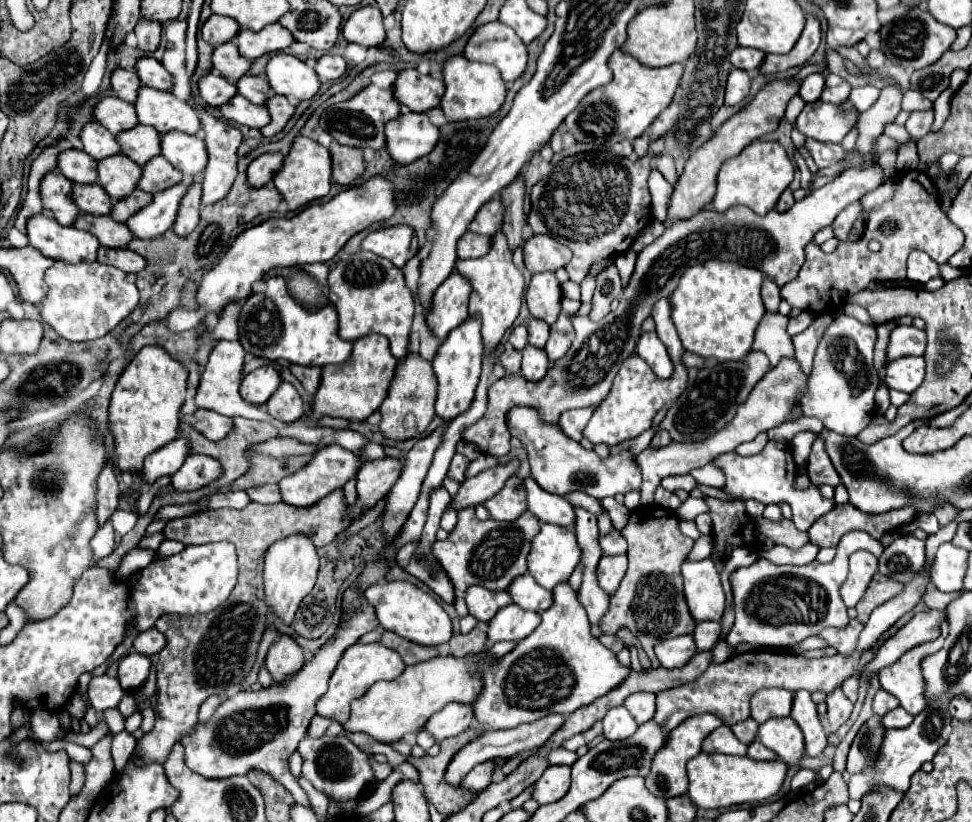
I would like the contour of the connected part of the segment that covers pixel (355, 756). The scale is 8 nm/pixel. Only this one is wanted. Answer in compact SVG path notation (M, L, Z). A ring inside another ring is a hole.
M329 733L319 739L305 737L299 743L299 755L303 757L303 777L309 779L315 785L315 789L333 799L357 799L363 795L367 785L373 785L373 771L369 771L367 755L361 749L357 749L347 737L337 737Z

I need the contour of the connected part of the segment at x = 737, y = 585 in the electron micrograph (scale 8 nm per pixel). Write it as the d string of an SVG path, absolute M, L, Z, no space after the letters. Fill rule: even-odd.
M863 531L849 533L837 545L837 555L831 563L811 561L807 565L773 565L767 559L757 559L749 567L741 567L731 573L729 581L735 597L735 625L727 635L727 645L735 653L739 643L751 643L755 647L787 649L799 645L807 637L819 635L827 627L843 629L849 623L847 607L841 603L839 587L847 575L847 559L859 549L873 545L873 555L881 557L883 547L871 535Z

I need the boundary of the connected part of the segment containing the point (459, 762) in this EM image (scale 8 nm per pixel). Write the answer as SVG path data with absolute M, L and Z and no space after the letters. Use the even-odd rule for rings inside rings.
M549 715L543 717L539 721L533 721L529 725L521 725L515 729L505 729L505 731L485 731L481 737L473 739L471 743L467 743L453 759L453 763L449 763L449 771L445 773L449 779L449 783L461 783L461 779L467 775L467 771L471 771L475 765L495 759L495 757L513 757L515 753L521 753L525 749L533 749L533 747L541 747L545 745L545 741L557 731L561 729L561 725L565 723L565 715Z

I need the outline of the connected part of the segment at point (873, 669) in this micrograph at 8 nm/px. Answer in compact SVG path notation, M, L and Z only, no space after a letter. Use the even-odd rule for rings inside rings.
M921 611L921 613L915 613L913 619L901 627L891 639L887 639L877 657L865 667L865 671L861 673L861 681L863 679L871 679L873 673L877 673L881 667L887 667L887 665L893 665L905 651L917 647L917 645L923 645L923 643L929 643L929 641L935 641L939 635L941 635L941 623L945 619L945 611Z

